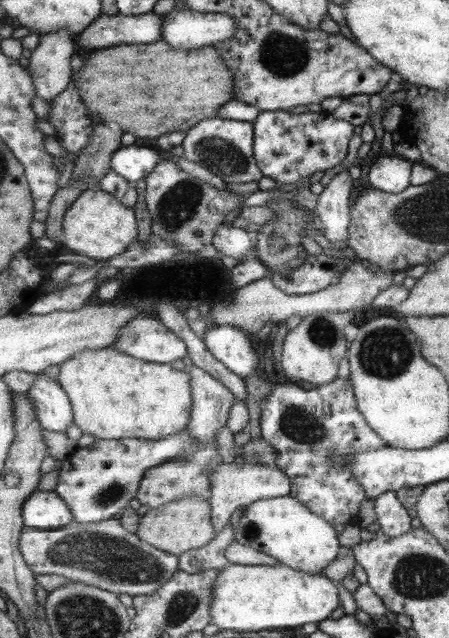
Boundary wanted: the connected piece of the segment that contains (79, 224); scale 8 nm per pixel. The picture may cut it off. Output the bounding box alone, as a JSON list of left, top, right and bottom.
[60,187,138,260]

